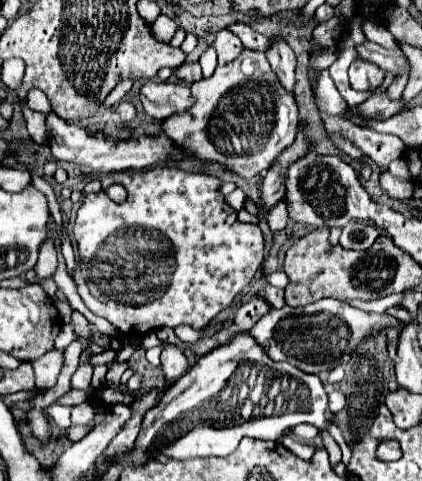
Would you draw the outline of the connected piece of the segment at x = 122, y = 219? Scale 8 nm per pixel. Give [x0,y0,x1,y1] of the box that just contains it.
[72,167,264,337]

